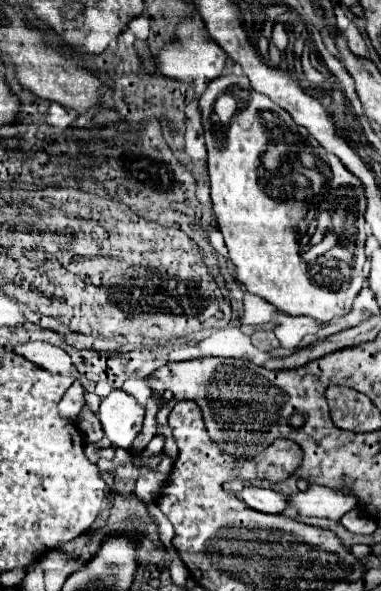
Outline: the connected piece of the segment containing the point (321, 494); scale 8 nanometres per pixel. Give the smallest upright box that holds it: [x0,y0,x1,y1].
[289,486,357,522]

